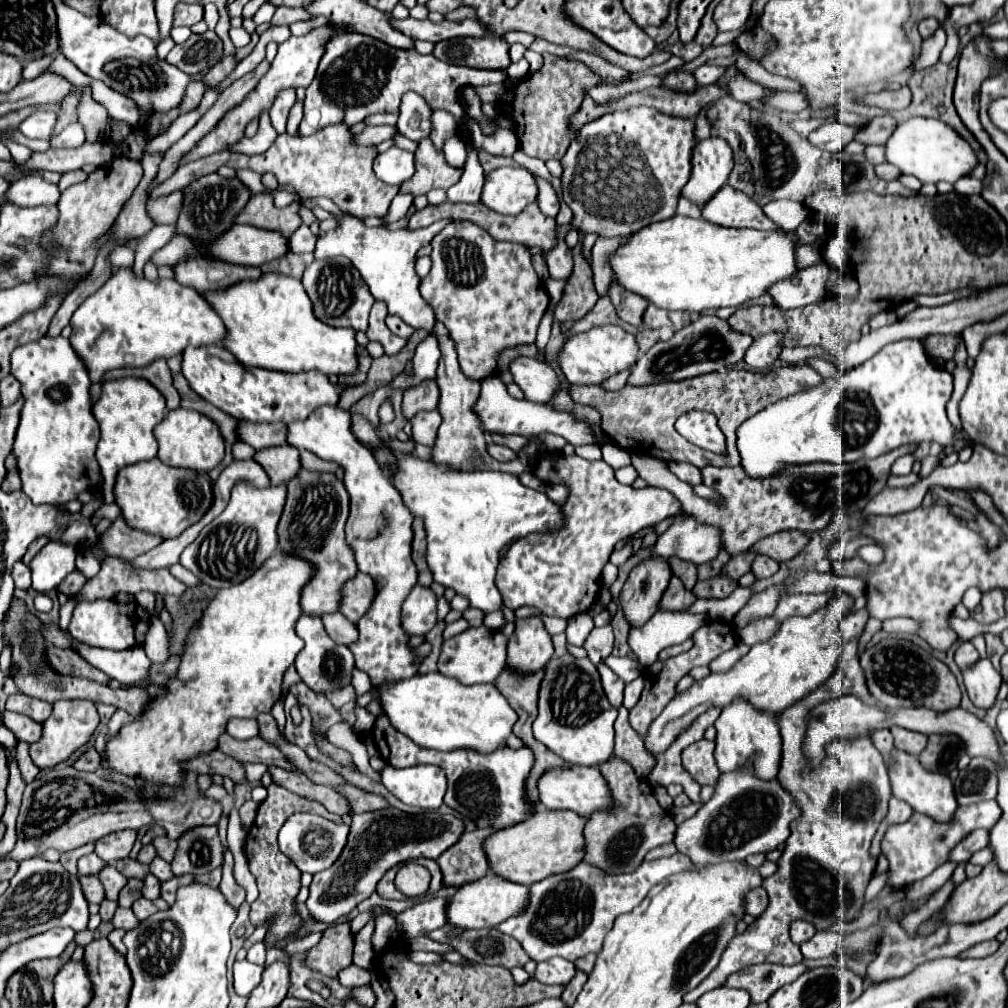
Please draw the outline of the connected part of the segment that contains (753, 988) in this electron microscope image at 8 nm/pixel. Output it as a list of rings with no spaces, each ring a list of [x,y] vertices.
[[[798,963],[796,967],[772,967],[772,965],[756,965],[748,967],[744,971],[738,971],[736,975],[728,977],[728,987],[746,989],[752,995],[752,1003],[768,1001],[770,995],[774,995],[780,987],[796,981],[802,973],[806,973],[808,967],[804,963]]]

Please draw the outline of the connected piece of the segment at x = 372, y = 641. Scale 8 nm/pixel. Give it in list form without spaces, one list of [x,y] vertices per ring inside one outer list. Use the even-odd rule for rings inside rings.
[[[330,405],[316,407],[304,421],[288,425],[288,443],[318,455],[320,459],[336,461],[346,471],[344,485],[350,493],[346,541],[354,551],[358,571],[370,575],[376,587],[370,609],[356,623],[360,637],[356,643],[348,645],[356,667],[370,675],[372,685],[414,677],[422,659],[416,655],[414,647],[408,645],[410,635],[400,625],[402,603],[418,583],[418,571],[412,561],[412,513],[404,507],[400,493],[392,487],[374,455],[352,435],[348,411]]]

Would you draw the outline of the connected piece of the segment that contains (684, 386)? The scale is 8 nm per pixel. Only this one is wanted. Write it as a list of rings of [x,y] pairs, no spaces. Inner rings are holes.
[[[792,365],[792,367],[776,367],[768,373],[734,369],[728,373],[708,373],[692,379],[676,381],[676,383],[654,383],[632,387],[626,385],[620,391],[606,391],[600,385],[570,385],[568,393],[574,401],[582,405],[596,407],[602,415],[602,429],[620,443],[626,451],[638,451],[640,455],[652,455],[666,463],[684,461],[692,463],[698,469],[714,465],[714,467],[736,467],[740,463],[740,455],[736,451],[736,427],[744,423],[748,417],[756,415],[764,407],[796,395],[804,389],[816,387],[822,383],[822,377],[810,365]],[[692,409],[706,409],[718,417],[718,427],[726,435],[726,453],[716,455],[712,451],[700,449],[688,443],[678,431],[674,423],[680,415]]]

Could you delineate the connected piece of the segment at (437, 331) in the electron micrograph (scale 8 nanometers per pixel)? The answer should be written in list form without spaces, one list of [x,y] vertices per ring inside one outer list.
[[[436,321],[432,335],[436,335],[440,351],[442,351],[442,359],[440,359],[440,367],[438,367],[438,377],[436,383],[440,387],[440,403],[438,403],[438,411],[442,415],[442,425],[438,429],[438,439],[436,445],[432,449],[432,461],[434,463],[444,463],[450,465],[454,469],[484,469],[484,471],[504,471],[504,473],[512,473],[512,475],[520,475],[522,471],[528,469],[528,455],[524,451],[518,453],[516,459],[508,461],[508,463],[500,463],[494,461],[488,451],[486,451],[486,437],[484,431],[480,427],[480,421],[476,419],[474,411],[472,411],[472,403],[476,403],[476,395],[480,395],[480,381],[466,377],[460,371],[458,365],[458,355],[456,355],[456,347],[454,341],[450,337],[450,331],[446,329],[446,325],[442,321]]]

